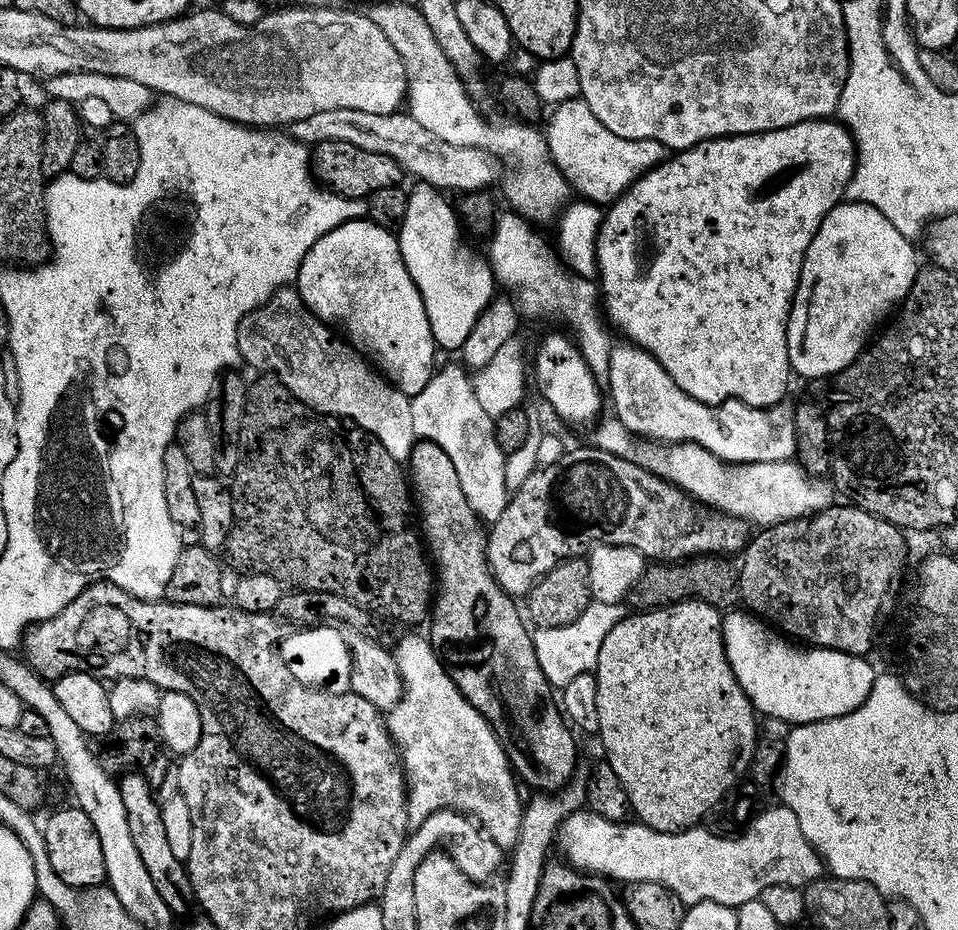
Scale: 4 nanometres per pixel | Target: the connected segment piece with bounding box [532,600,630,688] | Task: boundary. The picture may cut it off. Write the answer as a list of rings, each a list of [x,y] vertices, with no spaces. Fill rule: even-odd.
[[[592,600],[586,610],[572,623],[562,627],[535,629],[532,649],[538,658],[539,666],[553,687],[563,688],[566,682],[579,674],[592,672],[597,664],[598,653],[606,634],[629,615],[629,607],[624,604],[598,602]]]

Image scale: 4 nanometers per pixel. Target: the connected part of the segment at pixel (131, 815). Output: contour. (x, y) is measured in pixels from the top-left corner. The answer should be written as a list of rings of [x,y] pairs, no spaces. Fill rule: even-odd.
[[[128,770],[119,777],[118,785],[121,790],[123,805],[126,806],[127,825],[130,826],[131,840],[135,849],[150,874],[154,888],[162,896],[162,901],[175,914],[181,914],[188,907],[193,907],[194,893],[192,883],[188,877],[185,861],[174,858],[170,846],[166,842],[166,830],[162,827],[161,801],[157,793],[152,790],[150,782],[144,774],[136,770]]]

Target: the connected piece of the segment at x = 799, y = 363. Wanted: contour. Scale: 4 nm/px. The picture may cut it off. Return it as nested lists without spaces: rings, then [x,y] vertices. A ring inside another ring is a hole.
[[[841,202],[835,204],[834,207],[829,210],[826,218],[822,218],[822,222],[818,226],[818,230],[806,250],[806,258],[802,262],[802,270],[800,271],[800,285],[796,288],[796,297],[792,299],[792,309],[788,315],[788,362],[791,371],[795,373],[795,375],[797,372],[798,375],[805,376],[808,380],[816,380],[819,376],[831,378],[846,366],[850,366],[850,362],[856,360],[856,357],[864,351],[866,345],[869,343],[870,337],[873,335],[872,327],[874,327],[892,307],[895,309],[897,305],[903,301],[908,291],[911,290],[912,283],[916,281],[918,263],[916,264],[916,252],[912,249],[912,244],[913,241],[909,239],[909,237],[903,236],[881,212],[874,210],[874,206],[857,204],[855,202]]]

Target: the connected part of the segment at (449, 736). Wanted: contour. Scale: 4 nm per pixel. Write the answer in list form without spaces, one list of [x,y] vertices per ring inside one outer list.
[[[427,635],[402,637],[394,647],[394,655],[396,671],[400,673],[402,695],[387,709],[386,723],[404,765],[409,821],[419,822],[425,820],[431,812],[445,810],[471,814],[499,848],[511,849],[520,838],[522,800],[520,804],[520,792],[516,789],[517,777],[495,730],[488,719],[458,690]]]

